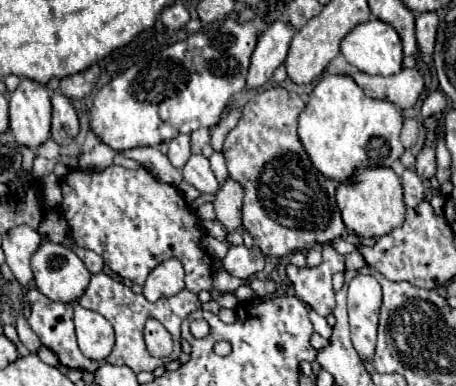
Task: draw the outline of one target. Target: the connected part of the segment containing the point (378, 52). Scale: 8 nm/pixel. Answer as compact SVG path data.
M370 19L366 23L356 25L340 43L340 51L344 59L362 73L368 75L394 75L402 69L402 41L392 25Z

